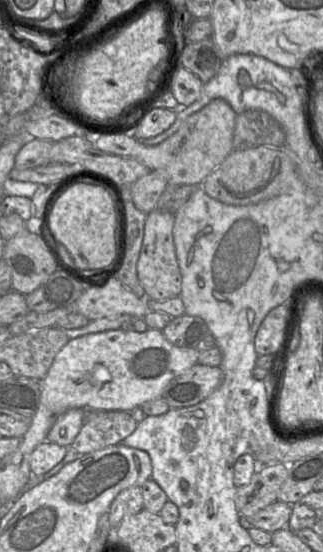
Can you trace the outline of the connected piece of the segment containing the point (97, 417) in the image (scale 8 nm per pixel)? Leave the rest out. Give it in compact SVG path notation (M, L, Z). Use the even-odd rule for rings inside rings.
M87 411L86 421L68 448L82 455L121 444L134 432L139 415L125 411Z

